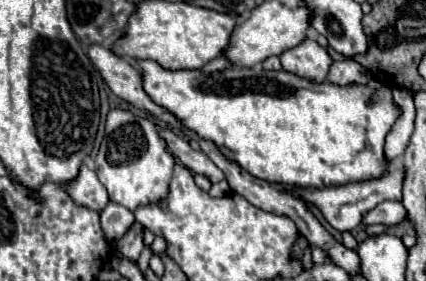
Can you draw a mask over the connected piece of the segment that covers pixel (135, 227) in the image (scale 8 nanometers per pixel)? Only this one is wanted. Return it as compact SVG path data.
M135 221L135 223L129 227L129 231L119 239L117 249L119 249L127 259L137 261L137 259L139 259L139 253L143 251L143 247L145 247L145 243L143 243L143 227L141 227L141 223Z

